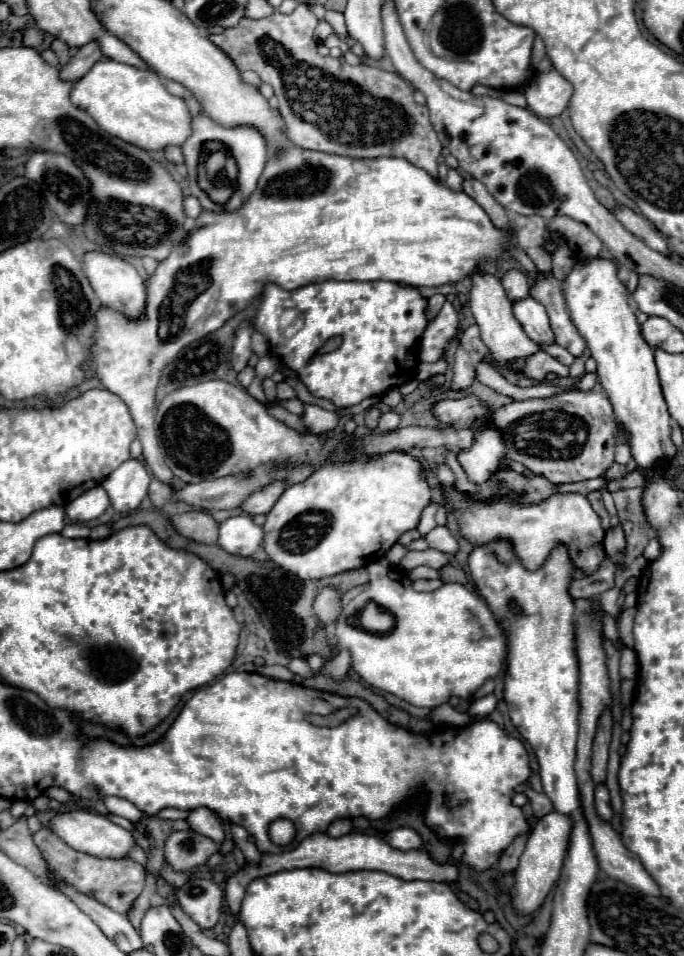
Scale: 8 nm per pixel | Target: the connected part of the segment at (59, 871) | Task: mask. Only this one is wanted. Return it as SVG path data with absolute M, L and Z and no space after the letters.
M40 828L34 834L34 844L40 848L42 858L48 864L50 874L54 874L60 882L64 882L64 880L70 882L78 892L94 896L98 902L112 908L114 912L128 914L128 910L132 908L132 904L136 902L136 898L144 890L146 870L144 870L142 864L138 864L130 858L96 858L96 856L90 856L90 854L84 854L84 852L70 850L48 828Z

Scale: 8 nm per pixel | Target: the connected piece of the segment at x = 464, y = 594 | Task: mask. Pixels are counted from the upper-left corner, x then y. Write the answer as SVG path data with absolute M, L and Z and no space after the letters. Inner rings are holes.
M378 562L368 564L366 570L370 574L368 588L352 598L342 610L344 614L336 622L334 630L334 646L338 650L350 652L352 670L368 686L390 692L414 706L436 708L440 704L446 704L452 694L458 698L472 696L488 678L494 678L502 670L506 658L506 638L502 636L502 630L498 628L490 608L482 598L478 598L478 594L470 592L462 584L444 584L434 592L416 592L408 576L400 570L386 568ZM368 602L376 602L396 618L396 624L390 632L372 634L356 624L356 612L360 612Z

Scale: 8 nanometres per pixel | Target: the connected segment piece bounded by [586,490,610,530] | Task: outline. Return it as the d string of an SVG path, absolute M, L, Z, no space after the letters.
M594 490L594 492L590 492L586 498L588 498L588 502L592 504L592 508L596 510L596 514L600 516L600 520L602 520L602 526L608 530L608 528L610 528L610 518L608 518L608 512L606 512L606 508L604 508L602 494L600 494L598 490Z

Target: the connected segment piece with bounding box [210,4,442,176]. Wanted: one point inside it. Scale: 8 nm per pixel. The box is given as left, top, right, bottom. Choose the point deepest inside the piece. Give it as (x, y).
(359, 111)

